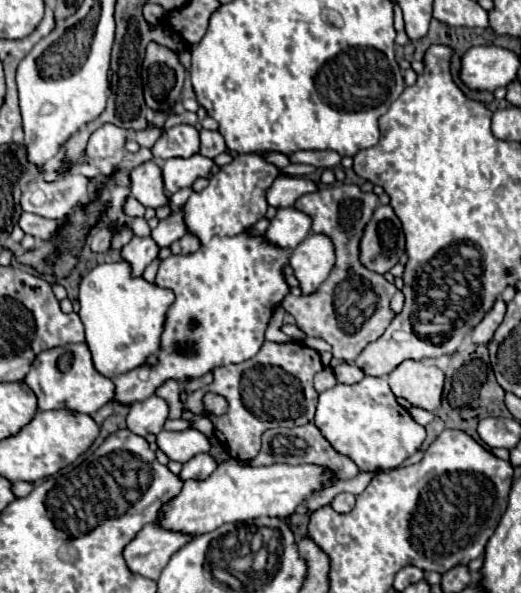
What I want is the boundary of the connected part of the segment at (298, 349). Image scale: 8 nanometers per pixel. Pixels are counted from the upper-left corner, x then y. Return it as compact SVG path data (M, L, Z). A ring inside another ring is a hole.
M265 342L257 352L257 356L253 356L251 360L213 370L213 384L187 394L185 400L181 400L183 388L175 380L167 380L157 390L157 394L167 400L169 418L181 418L185 410L191 412L191 408L203 408L201 398L207 390L225 396L229 402L229 410L223 416L213 418L213 426L217 426L217 440L223 444L223 450L233 460L249 462L259 454L261 434L265 430L277 428L285 420L297 422L299 418L307 418L307 422L313 422L317 404L313 376L321 368L323 364L319 360L319 352L311 350L301 342L287 342L287 344Z

